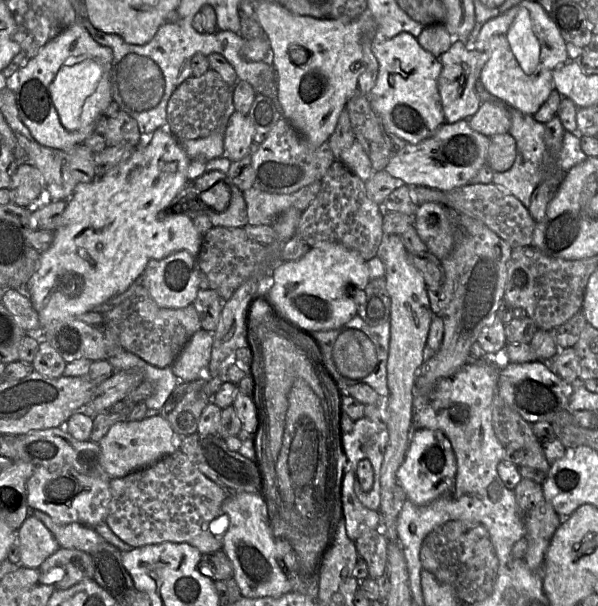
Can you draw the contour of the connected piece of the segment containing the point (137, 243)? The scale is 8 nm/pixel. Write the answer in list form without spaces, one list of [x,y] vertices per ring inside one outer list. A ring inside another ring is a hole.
[[[159,128],[146,147],[136,148],[102,177],[76,185],[62,215],[62,225],[54,233],[51,247],[40,254],[40,267],[26,284],[27,297],[37,312],[40,327],[61,322],[92,311],[94,307],[125,291],[143,274],[149,260],[160,260],[185,250],[197,257],[203,235],[187,215],[169,210],[174,198],[188,183],[190,158],[179,140],[168,130]]]

